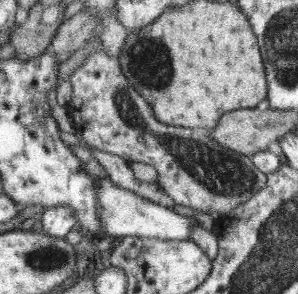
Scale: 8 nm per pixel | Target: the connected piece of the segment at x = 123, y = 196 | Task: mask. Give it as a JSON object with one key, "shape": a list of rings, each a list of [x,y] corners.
{"shape":[[[111,177],[97,180],[99,201],[101,201],[101,219],[107,231],[107,239],[115,236],[141,236],[142,238],[163,238],[166,240],[191,240],[195,226],[202,223],[195,219],[176,213],[173,208],[149,200],[137,192],[123,188],[114,183]]]}

